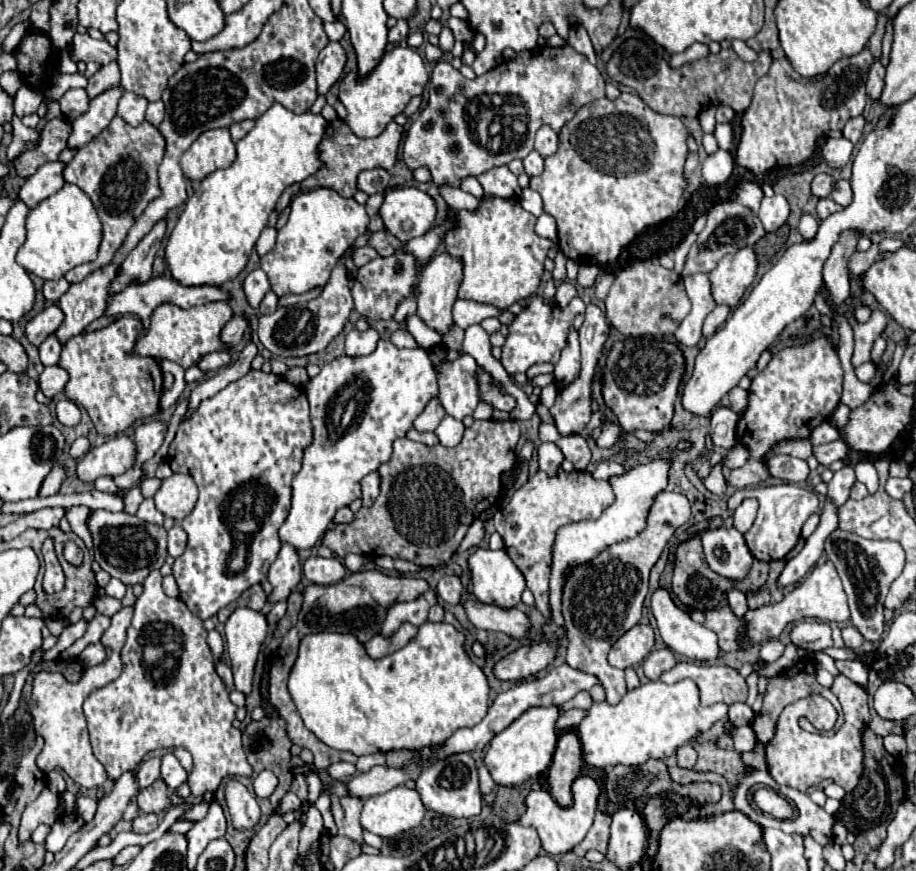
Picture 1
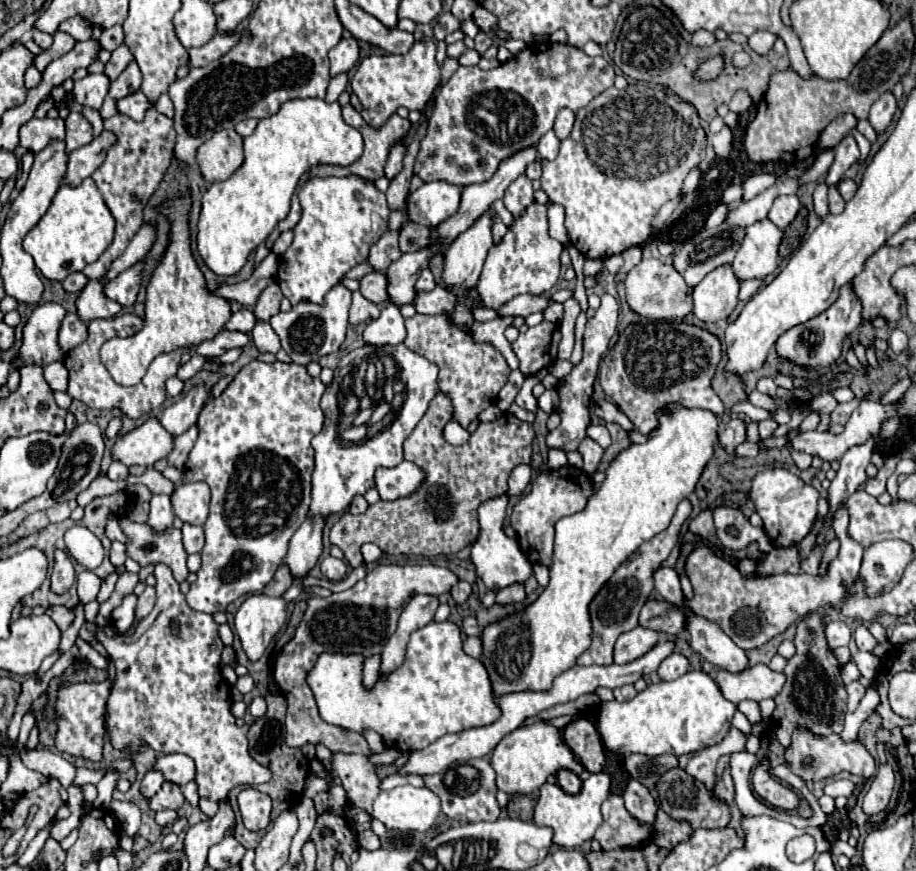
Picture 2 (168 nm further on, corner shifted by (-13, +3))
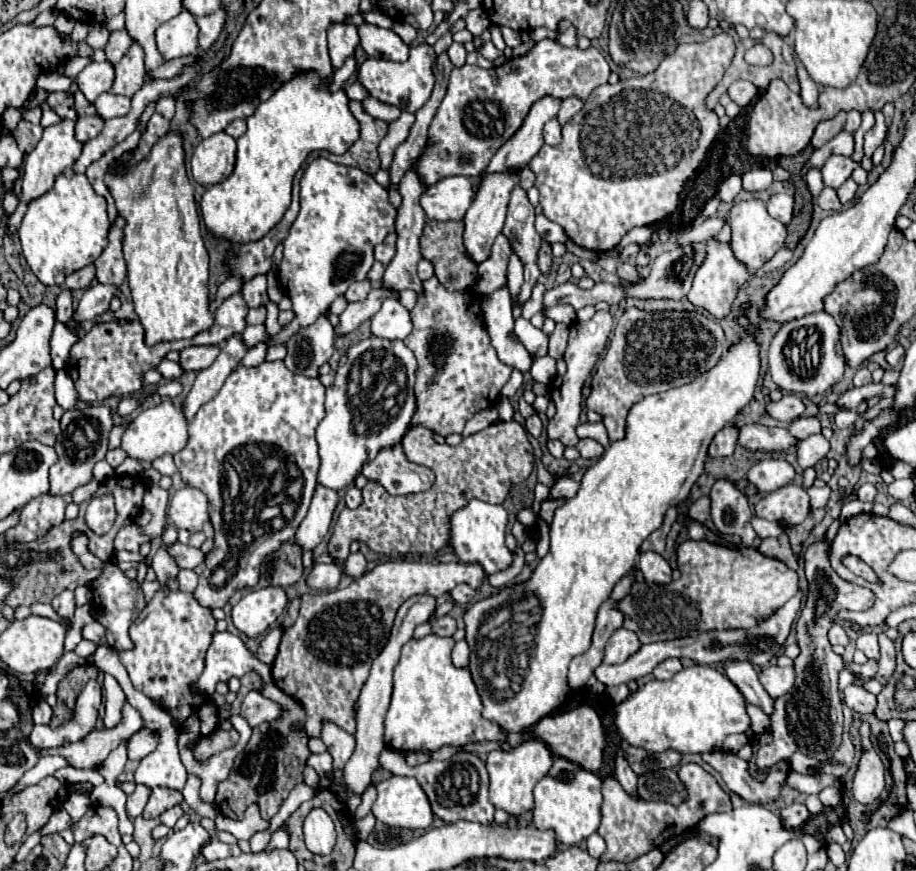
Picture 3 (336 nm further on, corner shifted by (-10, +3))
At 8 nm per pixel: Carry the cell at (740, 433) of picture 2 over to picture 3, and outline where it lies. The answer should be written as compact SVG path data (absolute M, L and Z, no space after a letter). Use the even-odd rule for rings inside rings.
M725 425L713 437L713 441L709 445L709 455L711 457L731 457L737 447L737 437L739 437L739 429L735 425Z

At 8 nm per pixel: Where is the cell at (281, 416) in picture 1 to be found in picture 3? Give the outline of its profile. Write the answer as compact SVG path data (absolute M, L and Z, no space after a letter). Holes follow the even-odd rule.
M265 361L265 363L257 365L257 367L237 367L227 377L227 381L223 383L221 391L211 401L207 401L197 411L193 421L189 423L189 441L187 441L185 449L175 455L175 465L179 467L179 473L181 473L181 477L183 477L183 481L187 485L197 487L207 495L207 499L209 499L209 515L211 515L211 523L213 523L213 529L215 529L213 549L205 557L205 571L199 575L199 585L193 591L193 597L197 599L197 603L201 607L207 607L207 609L223 607L229 601L229 597L233 595L233 591L243 589L243 587L255 587L259 583L263 559L267 555L275 553L285 541L293 539L295 529L299 527L299 523L303 521L303 517L309 511L309 505L311 505L311 499L313 499L313 491L315 491L315 485L317 485L315 479L317 479L317 471L319 471L319 453L317 453L317 441L315 441L315 427L325 417L323 399L325 399L325 387L321 385L319 379L297 375L297 373L289 371L283 361L271 361L271 363Z

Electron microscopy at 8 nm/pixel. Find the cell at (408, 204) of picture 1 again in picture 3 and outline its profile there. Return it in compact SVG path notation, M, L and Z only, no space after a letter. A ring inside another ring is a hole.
M445 177L427 187L421 197L421 207L429 219L459 221L471 207L473 189L469 177Z

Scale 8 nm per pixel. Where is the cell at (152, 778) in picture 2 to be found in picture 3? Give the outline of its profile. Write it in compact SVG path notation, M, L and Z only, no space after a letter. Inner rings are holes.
M139 783L139 785L135 787L135 791L127 797L127 815L129 815L129 817L141 815L143 809L145 809L145 805L147 805L149 795L151 795L151 789L149 789L147 785L141 785L141 783Z

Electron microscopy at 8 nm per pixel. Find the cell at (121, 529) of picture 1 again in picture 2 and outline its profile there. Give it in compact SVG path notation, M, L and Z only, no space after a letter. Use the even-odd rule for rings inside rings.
M122 517L120 525L128 535L128 543L126 543L128 557L136 559L140 567L146 567L148 563L154 565L166 563L172 569L174 579L178 583L182 583L188 577L190 573L186 567L188 553L182 545L182 533L178 529L170 527L162 533L156 533L148 525L134 523L128 517Z

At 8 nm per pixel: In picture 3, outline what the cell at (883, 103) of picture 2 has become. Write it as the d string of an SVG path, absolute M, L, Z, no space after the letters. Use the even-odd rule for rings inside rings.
M875 111L875 125L865 133L865 155L873 155L873 151L883 143L887 135L887 123L885 115L881 111Z

